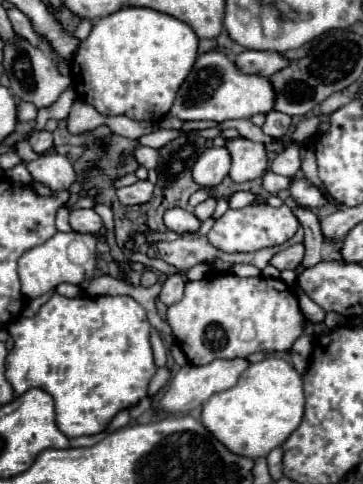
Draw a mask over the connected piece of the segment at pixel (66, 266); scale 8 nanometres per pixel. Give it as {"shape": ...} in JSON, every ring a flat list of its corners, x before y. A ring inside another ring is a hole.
{"shape":[[57,232,53,238,49,238,45,244,39,244,31,250,27,250,19,258,19,280,21,280,21,292,27,298,37,298,41,294,47,294,55,290,55,286,69,282,69,284,83,284,85,280,93,278,95,272,95,246,97,246,99,234,79,234,79,232],[73,240,81,240,89,250,89,260,83,264,75,264,69,260,69,244]]}

